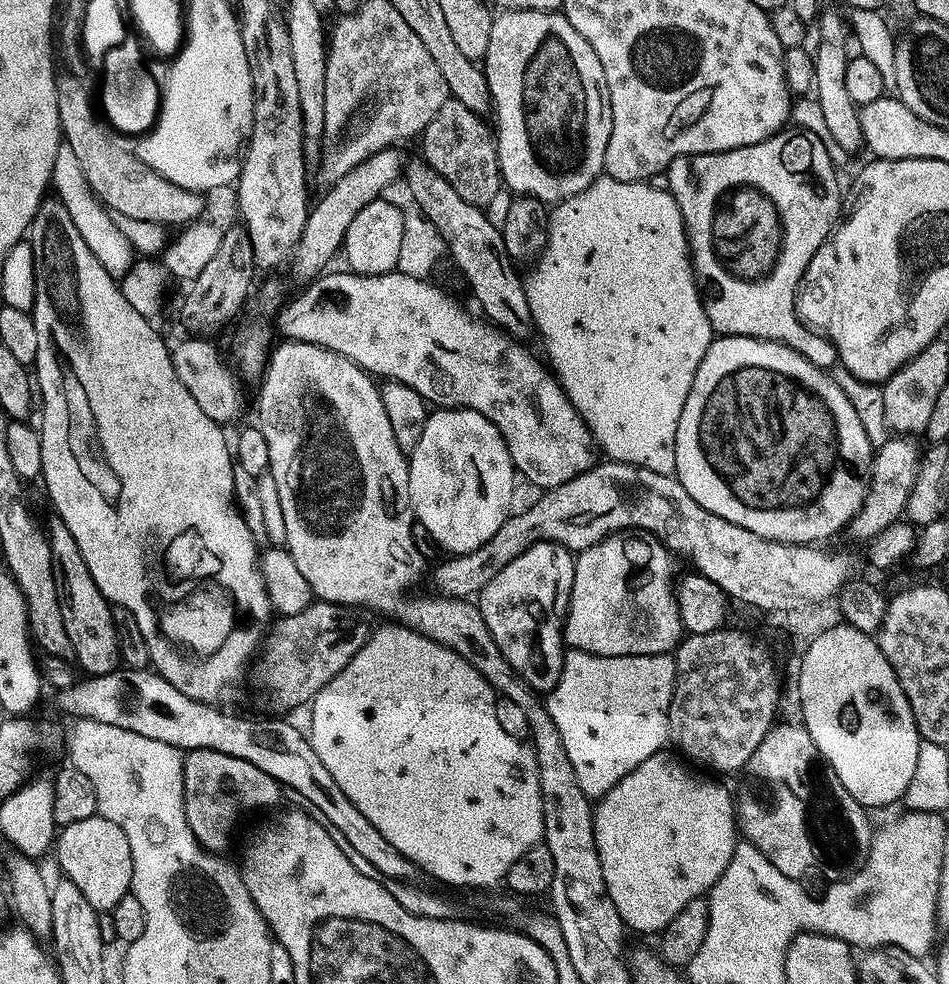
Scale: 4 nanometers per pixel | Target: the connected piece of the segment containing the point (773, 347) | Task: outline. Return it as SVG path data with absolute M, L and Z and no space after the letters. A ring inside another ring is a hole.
M717 335L698 366L698 374L694 374L690 394L686 394L686 406L682 406L682 418L678 418L674 475L686 494L690 494L690 498L694 498L698 506L710 510L710 514L718 514L718 518L726 518L726 522L734 522L734 526L742 526L767 540L815 545L817 542L828 542L824 540L830 539L835 532L843 533L850 521L859 514L864 496L868 493L874 445L866 430L862 430L862 418L858 418L858 410L854 410L850 398L846 398L841 381L831 380L828 376L831 375L825 369L814 366L814 362L810 362L790 346L781 344L779 340Z

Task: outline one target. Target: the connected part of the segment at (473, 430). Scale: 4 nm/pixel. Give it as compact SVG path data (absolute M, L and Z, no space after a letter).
M441 408L429 411L428 420L423 427L422 436L418 439L418 444L414 446L408 456L408 477L410 478L410 498L412 499L412 511L415 519L432 535L432 540L440 548L445 548L445 553L461 556L470 550L478 550L478 546L482 546L482 542L490 542L490 538L494 538L494 534L498 531L498 526L502 526L502 522L506 522L510 513L513 511L512 491L516 488L516 480L518 481L518 473L516 467L512 465L510 458L510 450L506 446L506 442L502 438L502 434L492 427L491 422L482 414L478 414L469 408Z

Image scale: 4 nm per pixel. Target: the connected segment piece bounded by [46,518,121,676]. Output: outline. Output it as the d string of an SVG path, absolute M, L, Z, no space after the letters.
M53 519L53 524L47 525L46 535L54 557L62 622L66 626L66 634L70 634L70 646L75 663L80 668L84 667L88 676L101 676L116 671L121 663L120 634L118 620L112 617L113 605L109 604L108 599L98 590L94 578L90 578L90 570L70 530L66 530L60 519Z

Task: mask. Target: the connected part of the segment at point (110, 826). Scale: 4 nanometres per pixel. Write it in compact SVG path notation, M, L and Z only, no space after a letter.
M99 814L90 818L82 818L82 822L70 822L59 829L54 840L54 853L60 863L63 879L69 880L82 892L82 898L97 913L104 914L115 906L121 898L129 895L131 889L132 862L130 842L126 842L126 834L114 822Z

